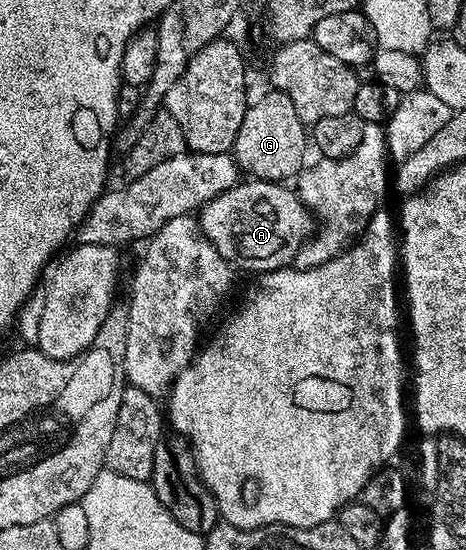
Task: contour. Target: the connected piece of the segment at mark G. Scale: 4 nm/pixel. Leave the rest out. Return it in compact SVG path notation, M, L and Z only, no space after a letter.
M267 89L256 103L254 100L248 106L245 121L241 121L241 129L237 129L233 156L244 176L263 179L267 183L286 184L294 180L303 170L305 166L303 158L307 155L307 147L309 151L309 131L301 117L297 117L293 101L289 101L285 93Z

